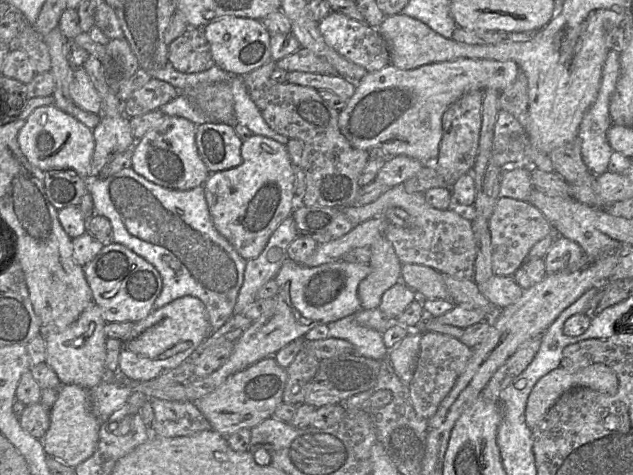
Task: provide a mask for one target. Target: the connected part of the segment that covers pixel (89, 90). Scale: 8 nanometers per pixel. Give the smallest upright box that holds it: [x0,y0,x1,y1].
[69,67,102,114]

